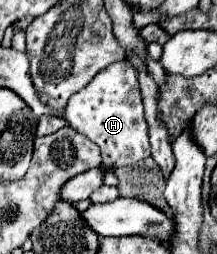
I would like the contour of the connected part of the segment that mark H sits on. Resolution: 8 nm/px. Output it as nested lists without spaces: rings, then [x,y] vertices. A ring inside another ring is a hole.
[[[124,59],[104,71],[100,71],[84,89],[74,93],[66,105],[64,117],[70,127],[94,141],[102,151],[102,163],[106,167],[134,165],[150,157],[148,123],[142,111],[140,87],[134,67]]]

